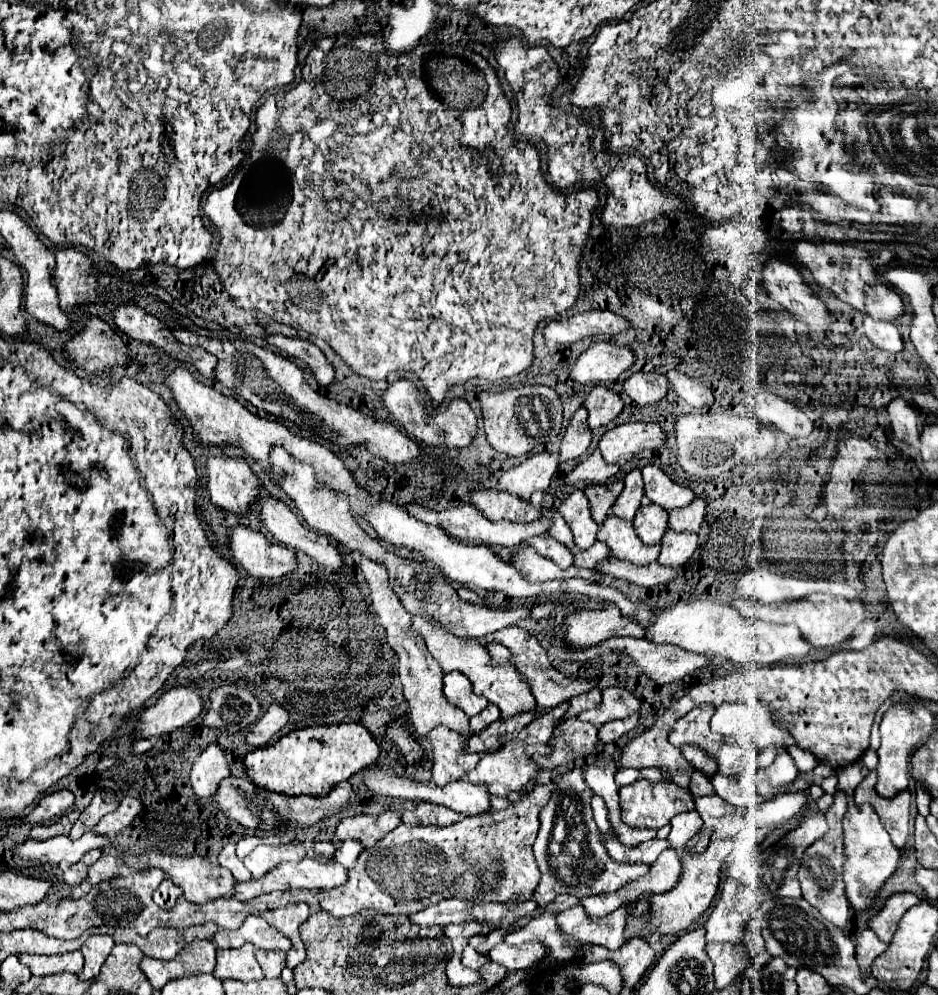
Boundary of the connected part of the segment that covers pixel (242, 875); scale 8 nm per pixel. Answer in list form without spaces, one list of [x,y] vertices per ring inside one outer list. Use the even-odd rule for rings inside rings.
[[[227,843],[227,845],[219,851],[217,861],[219,861],[223,867],[227,867],[237,881],[249,881],[249,879],[251,879],[249,869],[245,869],[243,861],[235,855],[235,843]]]

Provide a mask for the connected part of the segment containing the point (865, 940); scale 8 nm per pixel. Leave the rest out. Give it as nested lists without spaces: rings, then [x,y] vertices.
[[[869,929],[861,931],[857,935],[857,945],[855,945],[855,957],[857,957],[857,965],[863,973],[867,973],[871,969],[871,963],[875,957],[879,957],[883,951],[887,949],[887,945],[883,941],[879,941]]]

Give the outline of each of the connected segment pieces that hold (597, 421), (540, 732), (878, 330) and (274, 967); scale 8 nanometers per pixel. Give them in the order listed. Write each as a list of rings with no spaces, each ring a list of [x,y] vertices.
[[[599,385],[589,393],[589,397],[585,401],[585,407],[589,411],[587,423],[591,425],[591,429],[597,429],[597,427],[603,427],[603,425],[611,423],[623,411],[625,403],[619,397],[619,393],[615,393],[609,387]]]
[[[567,703],[557,705],[549,711],[545,711],[541,717],[537,717],[531,725],[527,725],[527,733],[535,739],[539,739],[539,743],[547,743],[551,739],[551,731],[555,727],[555,721],[559,721],[563,715],[567,713]]]
[[[865,321],[865,335],[881,349],[889,353],[901,353],[903,351],[903,337],[899,329],[893,323],[887,321]]]
[[[259,949],[255,953],[261,969],[263,969],[263,975],[267,979],[273,979],[273,977],[279,977],[283,967],[285,967],[285,953],[279,951],[279,949],[271,949],[271,951],[265,951],[265,949]]]

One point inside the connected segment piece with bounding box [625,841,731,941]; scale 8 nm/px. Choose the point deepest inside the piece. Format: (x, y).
(671, 913)

